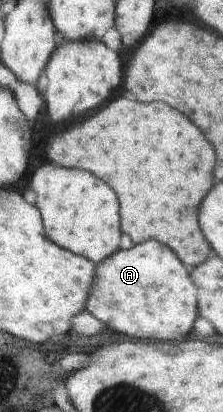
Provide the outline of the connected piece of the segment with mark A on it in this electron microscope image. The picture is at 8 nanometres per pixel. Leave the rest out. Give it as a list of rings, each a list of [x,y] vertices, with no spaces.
[[[157,240],[144,241],[126,250],[112,253],[106,260],[98,263],[98,272],[92,286],[90,300],[86,304],[88,311],[95,319],[116,332],[128,334],[132,338],[148,338],[148,340],[182,340],[190,330],[194,319],[198,316],[197,286],[191,279],[192,269],[187,267],[175,251]]]

